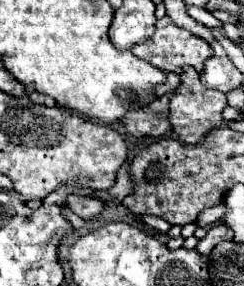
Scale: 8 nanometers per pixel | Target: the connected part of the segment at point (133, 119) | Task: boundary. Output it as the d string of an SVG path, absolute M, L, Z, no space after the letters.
M165 93L163 97L155 99L151 105L135 109L125 115L123 123L127 131L135 137L161 137L171 129L171 123L165 121L169 117L169 99L173 93Z

